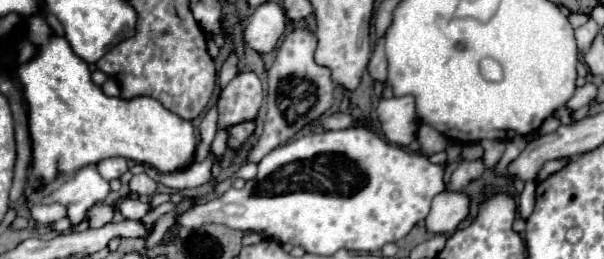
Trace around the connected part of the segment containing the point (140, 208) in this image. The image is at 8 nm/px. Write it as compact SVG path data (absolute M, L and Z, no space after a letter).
M126 199L118 211L126 217L126 219L142 219L144 215L150 213L150 203L142 203L138 199Z

